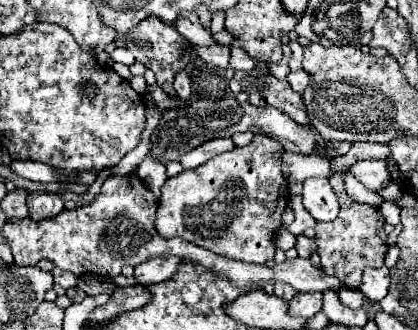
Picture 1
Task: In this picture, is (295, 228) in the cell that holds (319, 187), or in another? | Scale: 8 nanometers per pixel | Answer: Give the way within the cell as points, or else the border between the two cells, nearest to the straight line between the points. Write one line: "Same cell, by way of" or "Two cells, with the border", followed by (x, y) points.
Two cells, with the border (300, 197), (301, 203), (304, 205), (304, 208), (310, 213), (310, 216), (312, 216), (312, 218), (314, 218), (314, 220), (316, 220), (317, 223)

